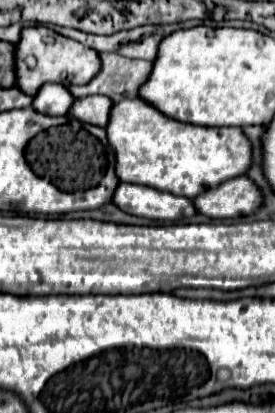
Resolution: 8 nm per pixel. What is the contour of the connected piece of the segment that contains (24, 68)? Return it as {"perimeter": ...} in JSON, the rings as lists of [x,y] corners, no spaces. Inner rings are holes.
{"perimeter":[[[32,26],[22,30],[22,38],[16,44],[16,72],[18,88],[36,96],[38,90],[48,82],[58,82],[64,86],[88,84],[102,70],[100,54],[76,40],[64,38],[46,26]]]}

